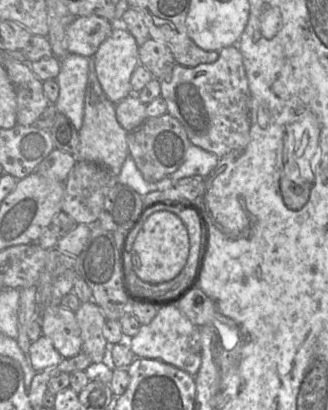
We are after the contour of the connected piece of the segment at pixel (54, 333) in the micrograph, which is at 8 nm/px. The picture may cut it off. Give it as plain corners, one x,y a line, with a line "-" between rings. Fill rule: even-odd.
60,303
48,306
40,315
40,324
42,335
52,341
64,359
82,351
81,330
75,312

